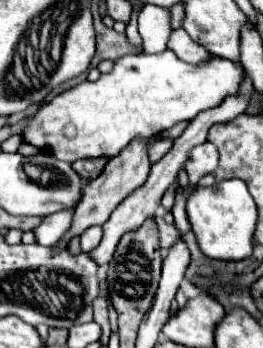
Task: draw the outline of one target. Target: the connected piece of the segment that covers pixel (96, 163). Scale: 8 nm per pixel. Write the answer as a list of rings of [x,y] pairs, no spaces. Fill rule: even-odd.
[[[87,157],[87,159],[75,161],[75,163],[73,163],[73,169],[75,169],[81,177],[95,179],[95,177],[101,173],[101,169],[103,169],[105,163],[107,163],[105,157]]]

